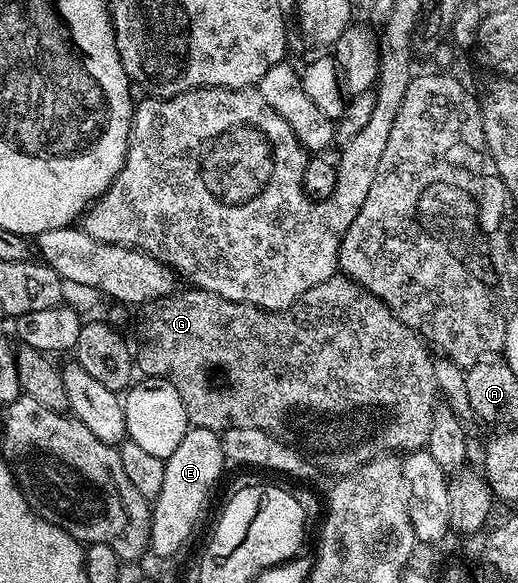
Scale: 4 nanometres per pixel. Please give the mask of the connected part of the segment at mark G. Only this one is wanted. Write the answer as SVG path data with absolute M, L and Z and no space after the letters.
M333 276L322 284L310 288L294 305L284 310L263 310L261 306L251 306L245 302L226 300L209 290L195 288L177 289L165 298L154 298L143 303L140 314L140 347L134 350L134 358L144 369L143 373L150 378L167 378L178 388L182 400L186 404L188 421L192 426L201 426L217 432L233 426L234 428L258 428L267 434L273 434L281 442L291 443L305 455L314 459L315 465L329 470L332 476L353 474L370 460L395 455L397 452L423 450L428 445L430 424L438 409L438 389L434 376L433 357L428 356L429 347L425 345L419 334L411 330L394 312L379 298L362 288L352 278Z

